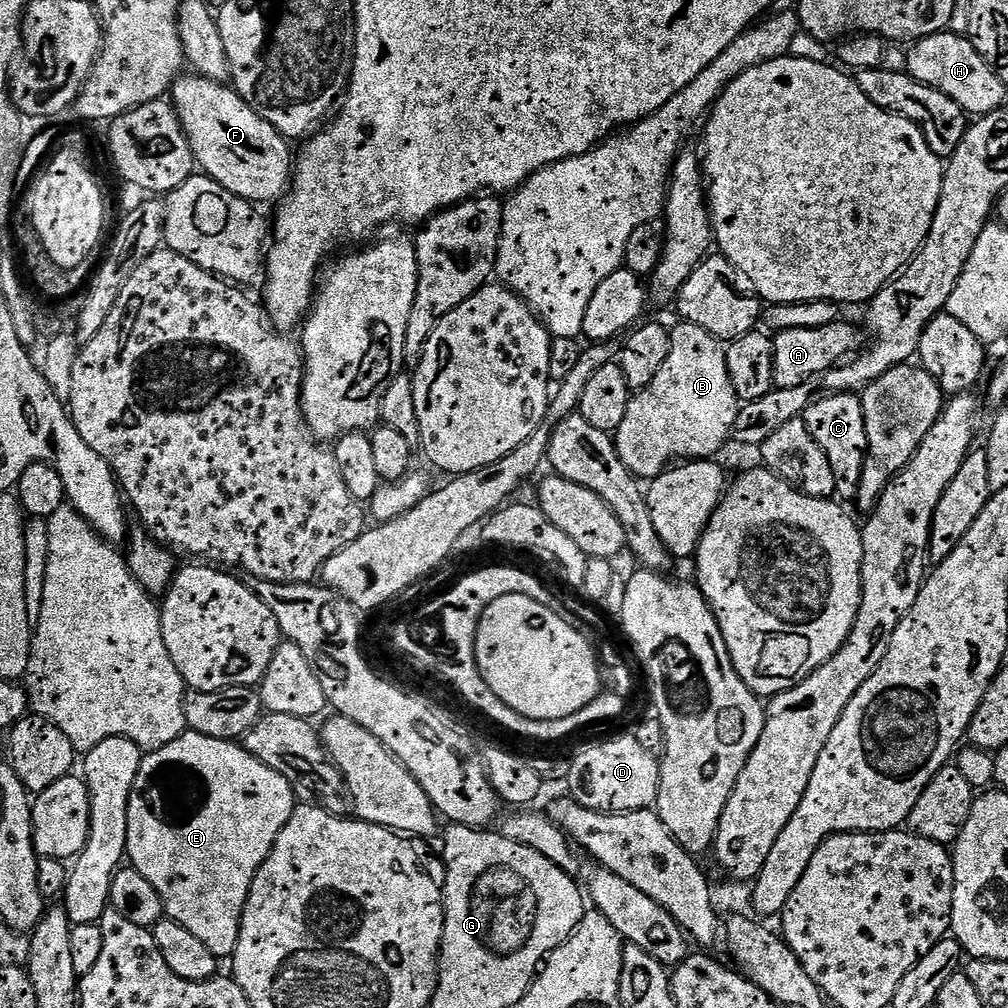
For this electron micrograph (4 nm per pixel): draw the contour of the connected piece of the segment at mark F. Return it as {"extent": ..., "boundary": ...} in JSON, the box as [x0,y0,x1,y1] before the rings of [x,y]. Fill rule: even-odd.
{"extent":[170,74,294,205],"boundary":[[[184,74],[172,85],[170,103],[190,142],[193,161],[203,175],[230,190],[230,194],[257,205],[275,205],[289,191],[294,171],[294,152],[288,149],[289,141],[270,122],[254,114],[235,88]]]}

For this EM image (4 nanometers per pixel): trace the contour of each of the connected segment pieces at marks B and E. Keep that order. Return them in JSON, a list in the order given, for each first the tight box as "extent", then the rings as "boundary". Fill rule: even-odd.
[{"extent":[614,324,742,478],"boundary":[[[693,324],[677,325],[671,329],[672,345],[662,370],[658,370],[650,386],[633,395],[626,418],[614,433],[618,458],[637,478],[659,476],[675,456],[680,462],[715,457],[715,452],[733,435],[742,407],[730,382],[721,341]]]},{"extent":[126,730,298,958],"boundary":[[[185,730],[176,740],[164,745],[157,752],[147,753],[143,757],[137,774],[135,791],[129,796],[126,856],[131,867],[136,868],[138,874],[142,874],[142,878],[146,878],[146,882],[150,882],[150,886],[154,886],[154,890],[158,890],[164,903],[164,914],[167,919],[178,922],[186,930],[190,930],[190,934],[194,934],[194,938],[200,939],[208,947],[210,954],[214,954],[217,958],[230,958],[238,946],[238,934],[242,926],[242,914],[248,901],[250,886],[254,882],[262,862],[266,862],[282,826],[286,826],[290,814],[296,807],[298,807],[296,794],[293,792],[290,782],[286,782],[286,778],[282,778],[282,774],[278,774],[278,770],[274,770],[268,764],[258,762],[258,758],[251,756],[239,743],[210,738],[206,734]]]}]

